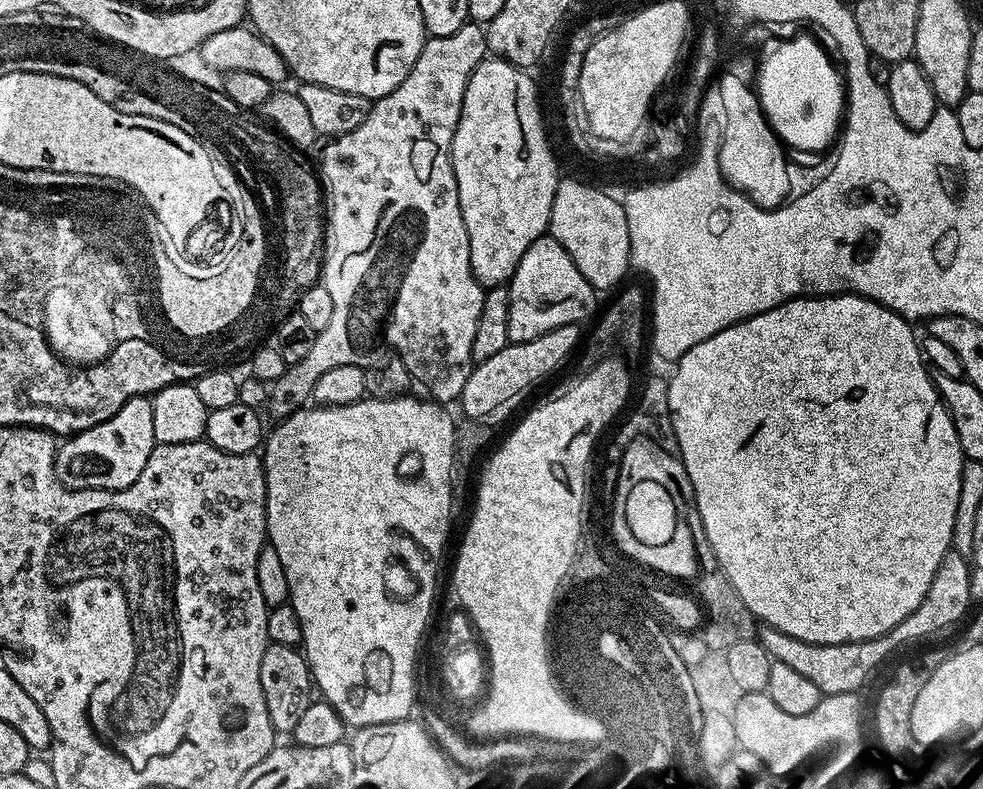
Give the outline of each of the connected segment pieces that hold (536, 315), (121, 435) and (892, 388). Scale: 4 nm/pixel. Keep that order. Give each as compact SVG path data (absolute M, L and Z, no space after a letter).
M550 234L540 236L522 254L522 262L518 262L518 270L514 270L512 279L508 281L510 294L510 334L511 343L530 342L550 330L558 330L558 326L585 323L584 319L595 313L597 289L582 278L582 270L574 266L574 258L562 250L562 246Z
M135 396L106 422L67 437L57 447L56 476L67 488L74 490L122 490L142 474L142 466L146 466L156 445L151 399Z
M845 294L842 296L801 296L799 300L787 300L784 304L774 306L757 316L746 318L710 338L706 342L698 342L686 354L675 361L676 368L668 380L668 401L670 402L670 414L672 425L676 435L676 447L680 460L686 468L686 473L693 483L696 495L696 510L700 512L702 525L705 526L706 538L717 556L718 567L727 576L729 582L738 590L742 602L751 610L757 621L763 622L769 628L782 630L782 634L790 634L790 638L798 638L802 642L811 644L849 644L850 642L862 642L873 640L879 636L885 636L898 622L902 622L918 606L922 606L922 598L926 598L926 590L930 590L930 582L934 582L934 574L938 574L938 566L942 566L942 558L952 547L952 535L954 534L954 516L958 514L958 494L962 491L962 470L964 469L965 455L962 446L958 442L958 430L954 430L952 413L940 397L939 390L932 381L932 372L924 359L921 341L916 340L916 332L911 323L899 316L894 310L882 306L877 300L871 300L865 296Z

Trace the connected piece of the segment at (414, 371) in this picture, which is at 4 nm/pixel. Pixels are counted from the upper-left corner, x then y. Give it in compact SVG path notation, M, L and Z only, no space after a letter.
M471 22L454 30L454 34L425 39L422 54L418 54L418 62L414 62L410 74L406 74L406 78L402 78L402 82L393 92L381 96L373 103L370 114L366 114L366 122L362 122L362 126L358 126L358 130L350 130L350 134L342 134L325 143L328 145L325 146L324 153L320 156L320 168L318 164L318 179L322 185L326 213L322 283L326 286L326 291L329 292L330 298L334 302L334 310L329 324L326 325L326 330L316 333L314 347L306 353L306 358L302 358L302 362L287 365L283 374L277 380L271 381L267 407L272 408L276 418L289 416L291 412L305 407L312 400L312 391L314 386L318 386L318 378L322 378L322 374L327 374L329 370L334 370L334 366L358 366L365 370L371 369L385 355L384 347L392 348L388 350L399 356L400 361L408 367L408 372L417 385L425 384L428 387L427 395L435 403L448 406L451 400L452 403L459 401L462 390L466 386L466 378L470 378L474 367L472 359L474 334L478 334L478 322L484 309L486 289L474 278L470 266L470 238L466 234L466 222L462 222L462 206L458 202L458 182L454 178L454 166L452 165L452 143L454 142L454 130L458 126L458 118L462 114L462 102L466 94L466 86L472 77L472 71L488 55L488 38L485 29L481 25Z

